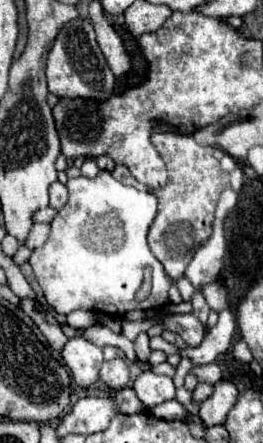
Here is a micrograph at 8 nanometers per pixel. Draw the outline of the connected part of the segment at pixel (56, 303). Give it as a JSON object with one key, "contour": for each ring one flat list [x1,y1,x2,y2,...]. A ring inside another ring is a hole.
{"contour":[[101,170,101,172,97,174,97,178,79,176,79,178,71,178,67,184,69,184,69,200,67,200,67,204,57,212,55,220,51,222,49,240,47,240,41,248,35,248,33,254,31,254,31,258,29,258,29,264,31,264,31,268,33,268,33,272,35,272,37,280,39,280,39,286,43,288,43,294,45,294,49,306,51,306,57,314,63,314,63,316,67,316,67,314,73,312,73,310,89,310,89,312,99,312,99,314,107,314,107,316,113,316,113,318,123,318,123,314,127,314,127,312,131,312,131,310,157,310,157,308,163,308,165,304,169,304,169,288,171,288,173,280,165,274,163,264,151,254,149,244,147,244,149,226,153,224,153,220,155,220,155,216,157,216,157,198,155,198,151,192,139,192,139,190,135,190,135,188,131,188,131,186,121,184,119,180,115,180,115,178,113,178,109,172,105,172,105,170],[147,266,153,268,153,292,151,292,151,296,149,296,145,302,137,302,137,300,135,300,135,294,137,294,137,290,139,290,139,278,143,276,143,268,147,268]]}

